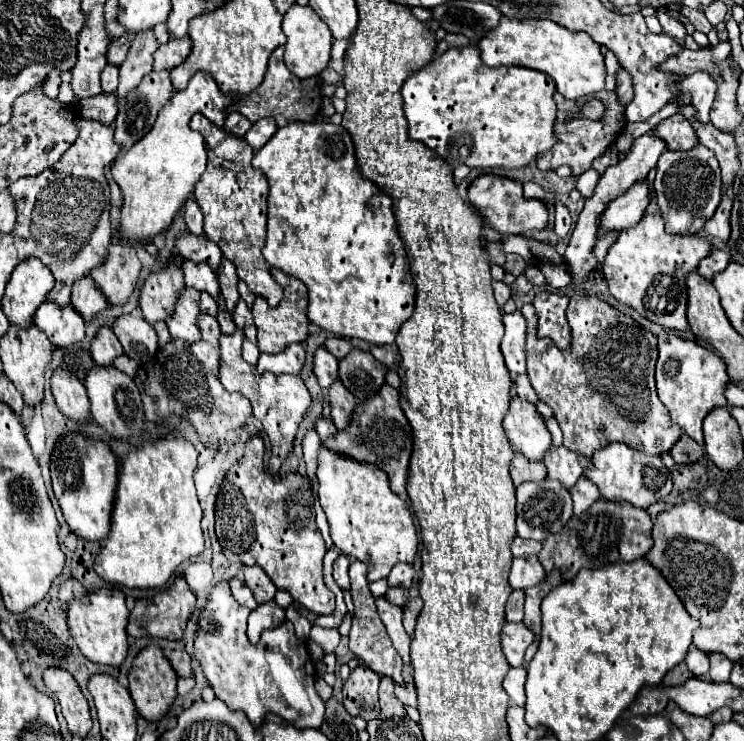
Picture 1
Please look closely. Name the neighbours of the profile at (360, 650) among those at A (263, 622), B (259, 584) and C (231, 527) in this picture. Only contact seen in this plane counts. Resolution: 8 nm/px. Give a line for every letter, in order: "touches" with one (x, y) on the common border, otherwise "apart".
A: apart
B: apart
C: apart

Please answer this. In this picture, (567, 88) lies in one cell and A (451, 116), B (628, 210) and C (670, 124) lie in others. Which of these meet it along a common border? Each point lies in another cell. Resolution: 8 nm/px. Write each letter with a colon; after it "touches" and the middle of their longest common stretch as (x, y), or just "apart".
A: touches (515, 64)
B: apart
C: apart

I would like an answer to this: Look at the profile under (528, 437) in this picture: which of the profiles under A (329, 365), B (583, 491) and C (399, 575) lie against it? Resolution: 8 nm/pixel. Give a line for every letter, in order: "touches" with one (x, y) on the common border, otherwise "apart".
A: apart
B: apart
C: apart

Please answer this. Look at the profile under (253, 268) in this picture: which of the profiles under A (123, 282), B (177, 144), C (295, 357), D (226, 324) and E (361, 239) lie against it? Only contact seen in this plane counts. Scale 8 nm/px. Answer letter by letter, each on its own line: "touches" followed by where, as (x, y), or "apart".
A: apart
B: touches (205, 142)
C: apart
D: apart
E: touches (267, 208)

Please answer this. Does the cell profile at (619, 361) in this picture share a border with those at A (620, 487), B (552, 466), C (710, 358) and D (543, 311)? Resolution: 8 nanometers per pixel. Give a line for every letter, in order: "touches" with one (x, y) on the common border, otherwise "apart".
A: touches (626, 444)
B: touches (570, 449)
C: touches (657, 392)
D: touches (549, 336)

